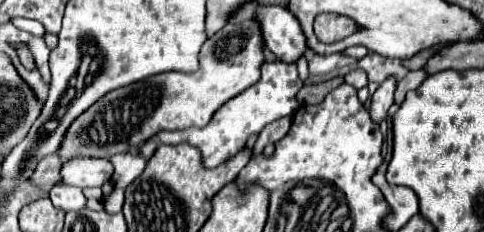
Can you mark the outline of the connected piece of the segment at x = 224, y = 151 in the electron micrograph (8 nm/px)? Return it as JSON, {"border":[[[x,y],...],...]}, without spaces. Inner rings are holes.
{"border":[[[283,61],[263,63],[261,79],[251,85],[247,91],[239,93],[235,99],[229,99],[209,121],[207,127],[201,129],[183,129],[183,131],[161,131],[157,137],[161,143],[181,143],[187,141],[203,153],[205,167],[217,167],[231,159],[239,149],[245,147],[251,133],[261,133],[261,129],[285,115],[293,115],[299,107],[297,91],[303,87],[303,81],[297,75],[297,65],[287,65]]]}

